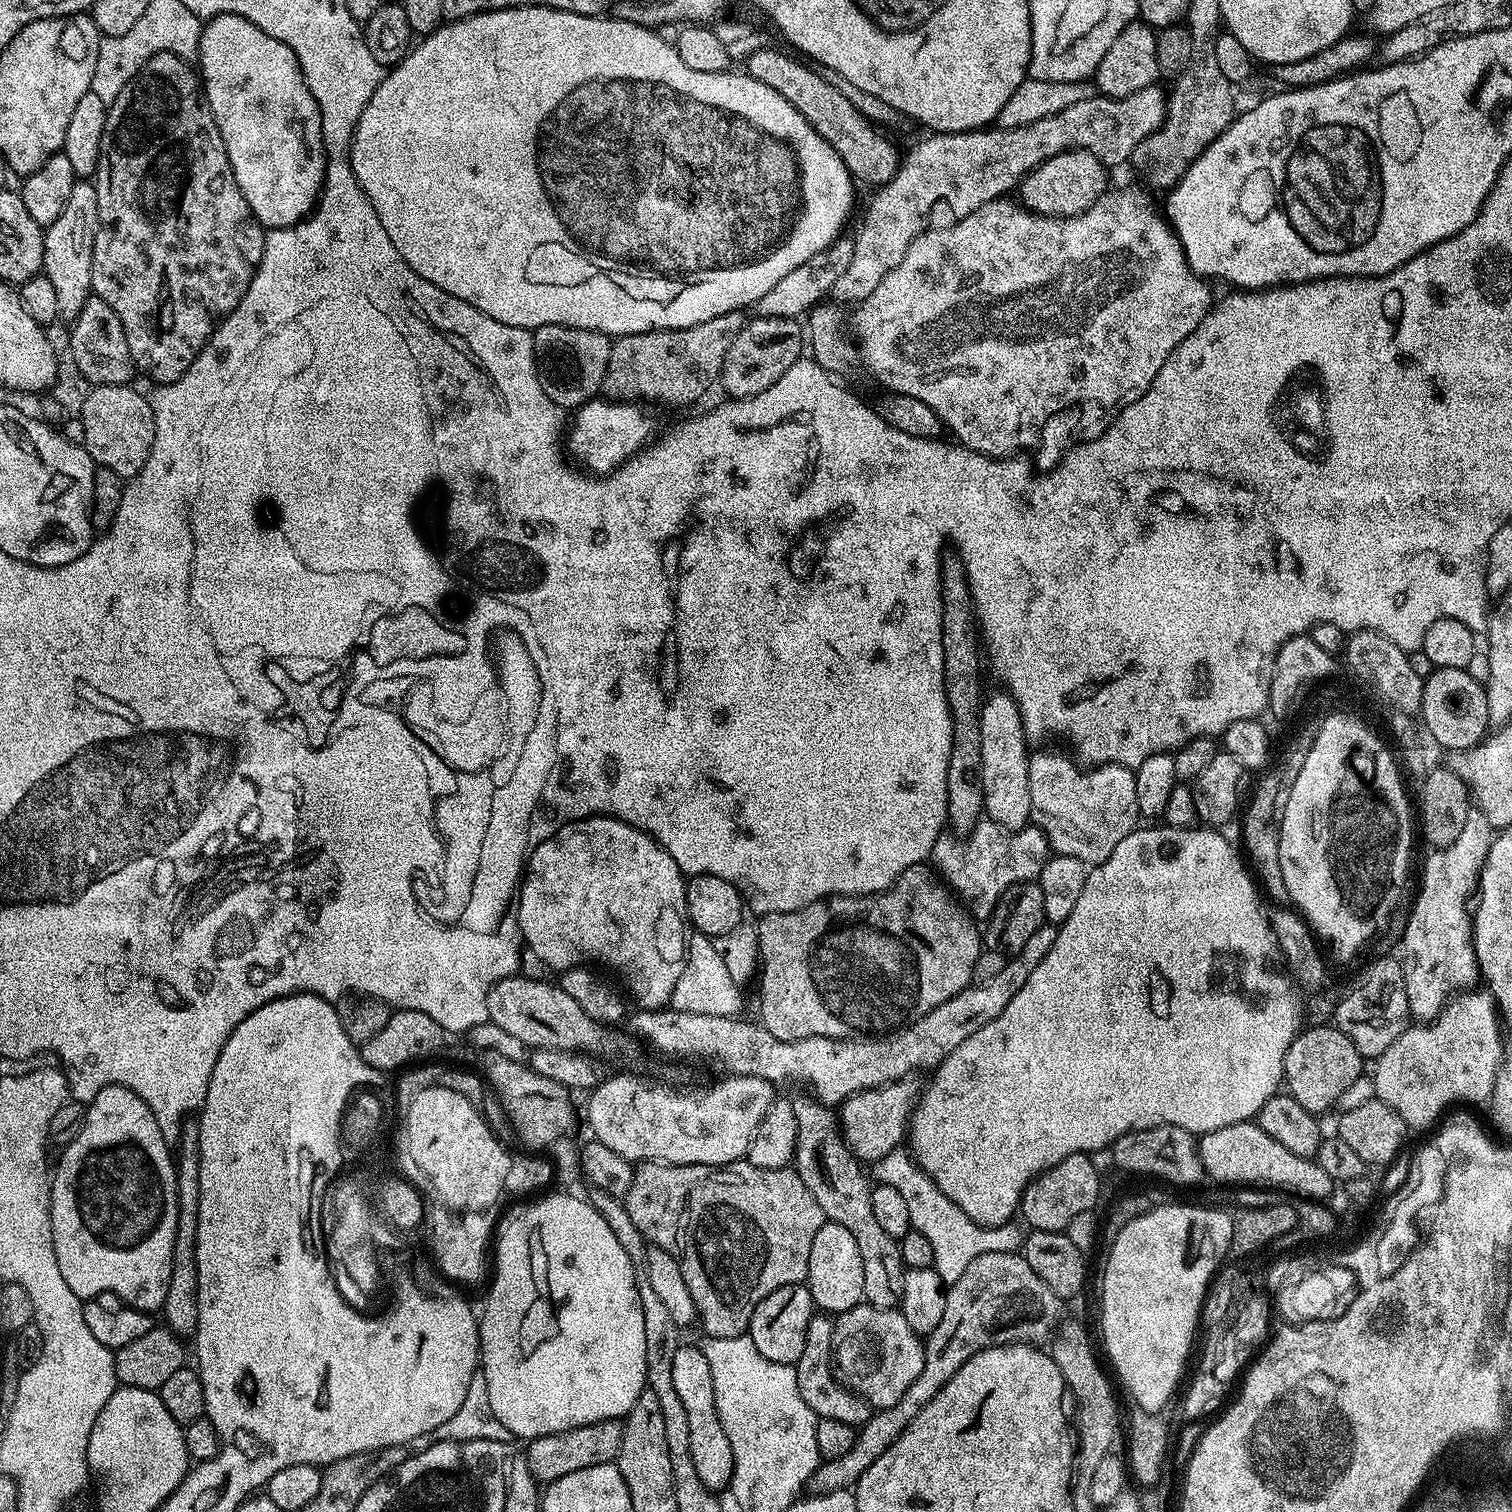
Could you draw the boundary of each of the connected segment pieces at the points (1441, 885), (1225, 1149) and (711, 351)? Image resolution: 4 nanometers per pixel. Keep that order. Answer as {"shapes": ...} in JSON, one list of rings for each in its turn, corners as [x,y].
{"shapes":[[[[1479,806],[1469,807],[1466,826],[1458,833],[1458,838],[1450,846],[1435,849],[1432,857],[1424,864],[1424,873],[1418,878],[1419,888],[1412,901],[1408,923],[1402,931],[1402,963],[1404,965],[1404,985],[1408,999],[1408,1011],[1413,1017],[1431,1022],[1440,1015],[1444,1005],[1453,999],[1454,994],[1471,989],[1475,980],[1481,979],[1480,962],[1472,945],[1472,912],[1470,905],[1478,891],[1480,871],[1484,869],[1486,854],[1494,839],[1492,823]]],[[[1256,1122],[1235,1124],[1203,1133],[1199,1137],[1198,1143],[1204,1175],[1209,1181],[1212,1179],[1217,1180],[1220,1184],[1257,1184],[1260,1188],[1281,1188],[1284,1192],[1293,1192],[1293,1197],[1319,1202],[1327,1201],[1327,1196],[1334,1188],[1330,1174],[1326,1174],[1326,1170],[1322,1170],[1322,1166],[1318,1166],[1315,1159],[1290,1154],[1290,1150],[1286,1150],[1286,1146],[1274,1142],[1274,1138],[1270,1138],[1270,1134],[1266,1134],[1266,1130],[1262,1130],[1259,1123]]],[[[743,311],[727,312],[698,326],[636,332],[632,336],[619,337],[612,345],[603,395],[613,402],[653,400],[656,404],[673,404],[676,408],[694,403],[711,384],[719,381],[726,354],[745,323]]]]}

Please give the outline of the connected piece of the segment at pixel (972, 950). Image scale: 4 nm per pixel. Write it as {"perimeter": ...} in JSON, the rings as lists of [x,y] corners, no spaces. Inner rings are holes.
{"perimeter":[[[924,864],[910,866],[885,892],[877,892],[874,896],[838,896],[831,895],[823,900],[816,900],[810,906],[793,912],[766,914],[755,921],[758,942],[760,943],[760,959],[762,971],[760,980],[760,1017],[759,1023],[774,1038],[794,1042],[804,1038],[834,1038],[847,1040],[861,1034],[892,1034],[905,1026],[911,1026],[915,1020],[930,1014],[934,1006],[942,1006],[954,994],[969,987],[974,980],[974,966],[982,951],[982,932],[972,925],[973,917],[962,907],[961,901],[950,891],[947,884],[931,867]]]}

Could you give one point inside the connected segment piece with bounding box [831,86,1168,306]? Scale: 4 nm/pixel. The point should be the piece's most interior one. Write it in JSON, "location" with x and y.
{"location":[951,174]}

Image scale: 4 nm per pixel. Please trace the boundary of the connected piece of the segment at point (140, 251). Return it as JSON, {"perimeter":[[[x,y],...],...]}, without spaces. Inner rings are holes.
{"perimeter":[[[159,52],[149,58],[140,67],[140,73],[124,87],[122,94],[108,109],[108,121],[100,147],[100,165],[94,177],[98,194],[98,209],[108,212],[108,228],[96,231],[94,238],[94,254],[92,255],[92,290],[101,296],[120,320],[136,320],[132,328],[136,332],[148,332],[148,340],[132,340],[130,354],[132,363],[140,368],[156,384],[169,384],[180,380],[182,374],[194,362],[194,358],[212,339],[212,333],[225,318],[233,315],[238,302],[252,287],[252,275],[260,266],[262,254],[266,251],[266,232],[259,220],[250,210],[238,182],[234,178],[234,170],[230,166],[230,158],[226,154],[226,146],[222,142],[222,134],[214,122],[214,114],[210,110],[208,100],[204,97],[204,86],[197,69],[191,63],[178,58],[169,52]]]}

